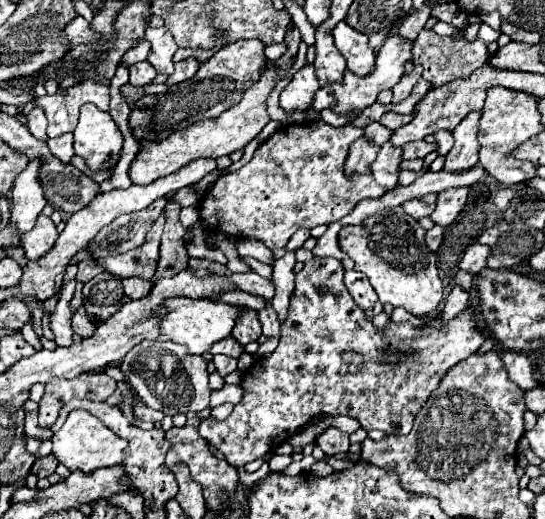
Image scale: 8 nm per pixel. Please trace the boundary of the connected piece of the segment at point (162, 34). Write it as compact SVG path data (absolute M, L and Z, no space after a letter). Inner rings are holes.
M146 28L146 40L150 40L152 48L148 54L148 62L160 72L160 74L172 74L174 70L174 52L178 50L172 34L162 28Z

